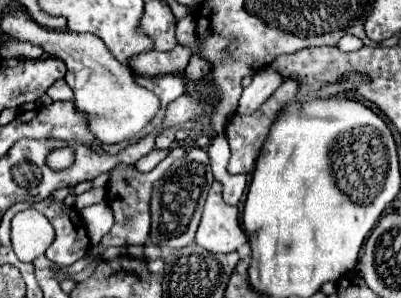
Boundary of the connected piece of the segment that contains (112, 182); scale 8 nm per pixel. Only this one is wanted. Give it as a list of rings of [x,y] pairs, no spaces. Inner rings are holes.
[[[183,147],[171,149],[165,159],[163,159],[149,173],[140,173],[134,165],[116,165],[110,171],[108,177],[108,187],[106,187],[106,201],[110,209],[114,211],[114,227],[102,237],[102,247],[110,245],[144,245],[148,239],[148,229],[150,229],[150,213],[148,213],[148,197],[152,191],[152,183],[162,177],[170,166],[186,154]]]

